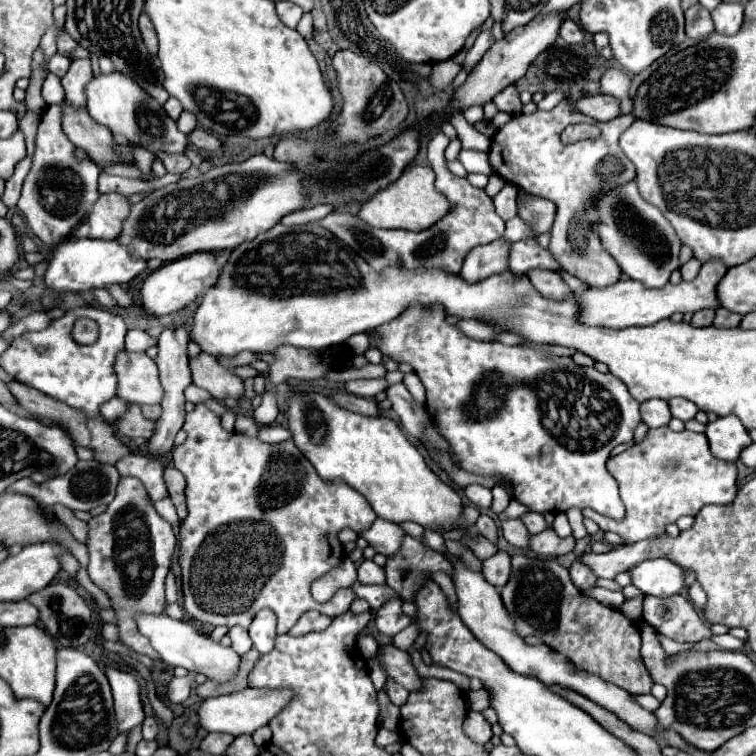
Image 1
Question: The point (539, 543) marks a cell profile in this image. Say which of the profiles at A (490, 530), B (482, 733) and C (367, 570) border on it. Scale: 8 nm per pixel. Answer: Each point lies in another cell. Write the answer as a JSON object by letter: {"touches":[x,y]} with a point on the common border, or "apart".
{"A":"apart","B":"apart","C":"apart"}

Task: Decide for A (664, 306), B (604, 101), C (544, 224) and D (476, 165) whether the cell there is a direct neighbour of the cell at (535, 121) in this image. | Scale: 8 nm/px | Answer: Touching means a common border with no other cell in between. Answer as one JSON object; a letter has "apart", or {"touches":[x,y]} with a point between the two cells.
{"A":{"touches":[606,286]},"B":{"touches":[591,116]},"C":{"touches":[543,197]},"D":{"touches":[491,162]}}

